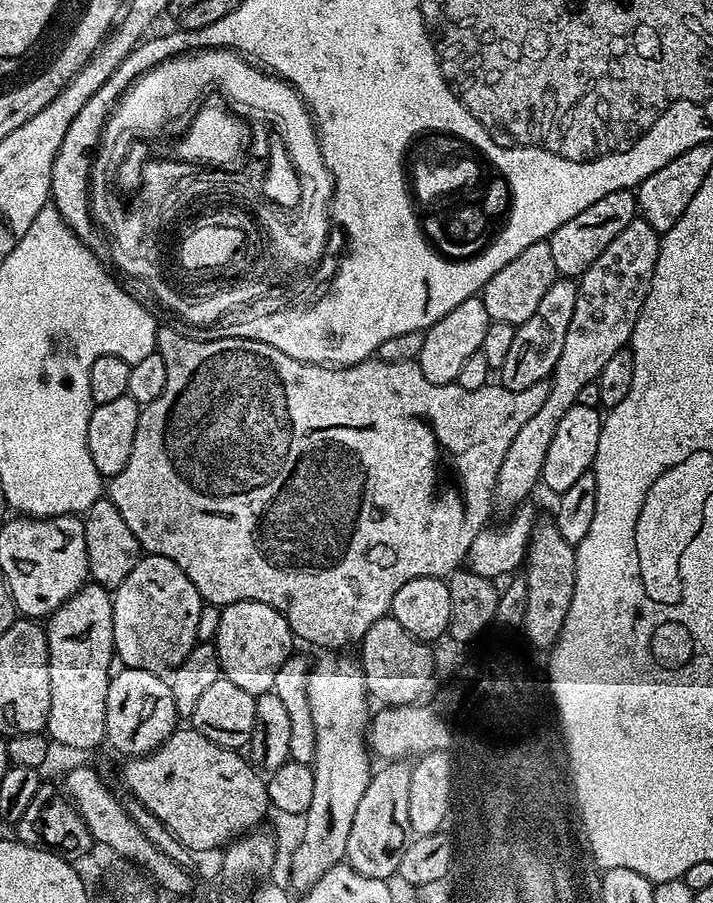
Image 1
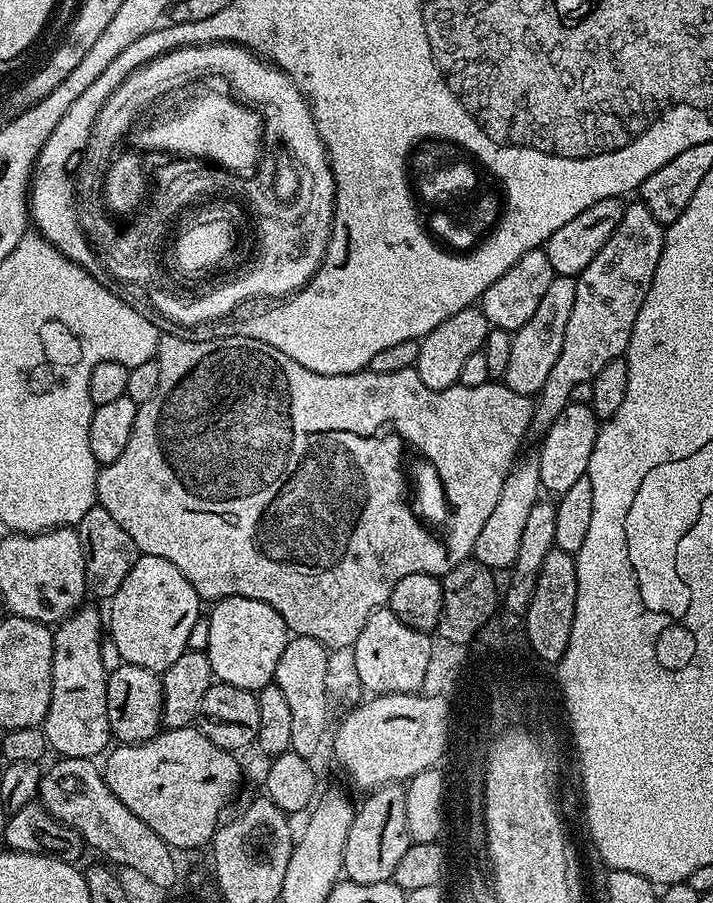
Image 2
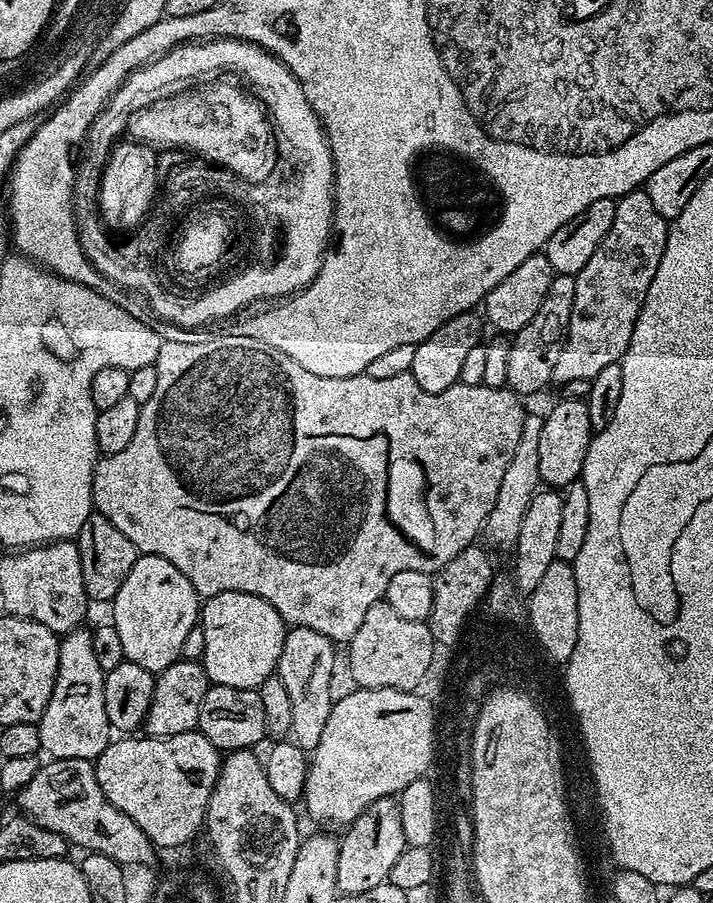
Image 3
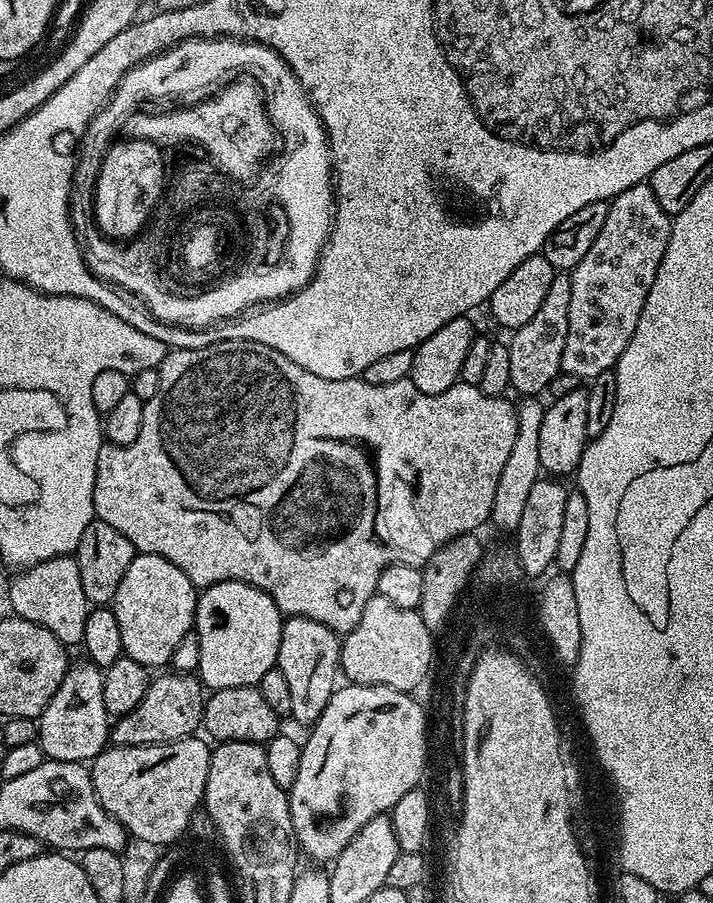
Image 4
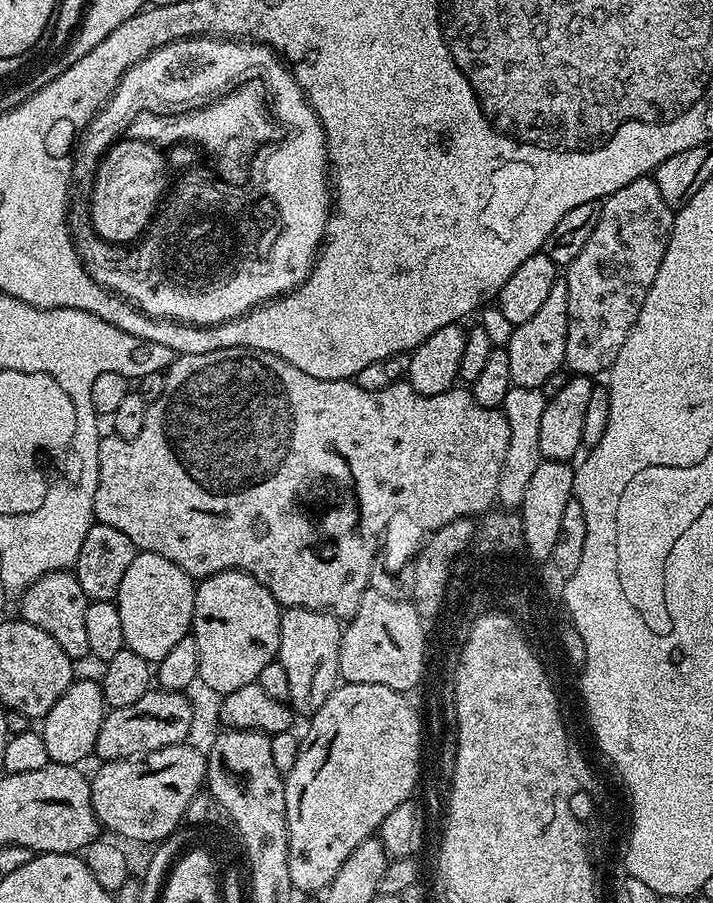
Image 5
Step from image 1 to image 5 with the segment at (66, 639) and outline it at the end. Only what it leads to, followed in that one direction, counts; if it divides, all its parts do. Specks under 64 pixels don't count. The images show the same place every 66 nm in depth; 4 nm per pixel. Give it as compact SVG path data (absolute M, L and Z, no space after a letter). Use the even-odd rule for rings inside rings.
M73 679L71 686L54 702L54 706L42 718L42 735L46 742L46 754L53 764L79 765L79 760L91 757L96 750L98 730L106 715L104 695L99 683L93 680Z

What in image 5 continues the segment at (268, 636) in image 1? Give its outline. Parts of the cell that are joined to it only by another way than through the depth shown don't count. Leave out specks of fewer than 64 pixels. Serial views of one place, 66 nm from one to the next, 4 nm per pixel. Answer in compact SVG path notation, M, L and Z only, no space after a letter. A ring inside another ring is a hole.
M235 568L229 572L219 572L213 576L203 577L196 584L190 629L190 634L195 638L198 646L200 679L221 694L256 683L258 674L262 674L262 669L270 666L270 662L277 659L280 650L281 611L282 605L272 597L270 590L266 590L266 586L262 586L262 582L258 582L258 578L250 574Z

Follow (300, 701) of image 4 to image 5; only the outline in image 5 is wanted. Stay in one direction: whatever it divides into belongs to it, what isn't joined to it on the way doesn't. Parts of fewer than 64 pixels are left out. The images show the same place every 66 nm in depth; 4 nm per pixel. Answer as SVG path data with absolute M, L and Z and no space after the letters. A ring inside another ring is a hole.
M284 608L280 613L278 659L290 681L288 700L293 713L311 717L330 698L340 680L340 634L342 624L330 612L313 608Z

